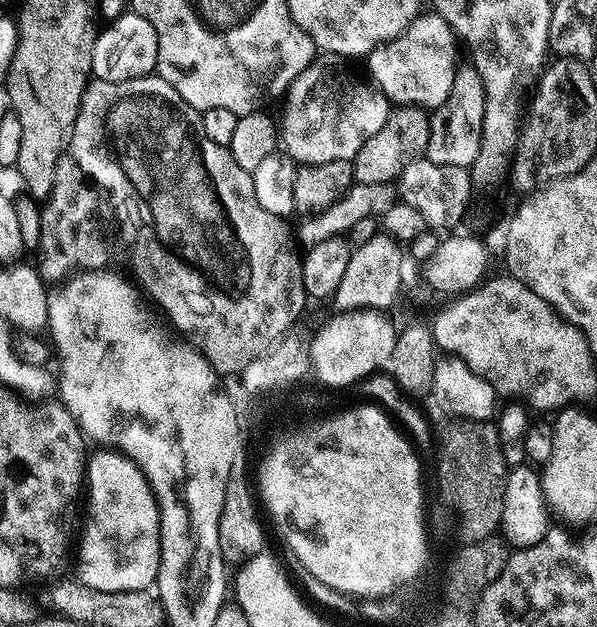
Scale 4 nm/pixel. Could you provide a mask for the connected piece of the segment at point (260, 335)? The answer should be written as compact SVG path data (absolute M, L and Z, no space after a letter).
M158 75L138 77L137 79L129 79L128 81L100 81L98 79L88 80L87 87L83 90L83 98L79 104L79 110L77 111L77 119L73 123L66 146L63 152L59 155L55 178L51 183L51 196L47 198L45 204L42 206L42 209L43 214L39 217L39 249L43 252L43 262L38 262L37 268L44 282L62 282L64 278L72 272L71 265L79 265L75 267L107 267L110 266L110 261L120 261L121 264L128 265L128 267L131 268L132 275L139 280L139 283L137 282L138 288L142 290L144 294L147 292L148 295L152 297L150 300L154 302L154 304L161 310L162 316L169 322L172 330L174 330L176 334L182 335L186 338L186 340L190 341L191 344L203 354L203 358L208 361L213 368L215 368L216 373L220 375L226 375L226 373L238 375L247 364L260 360L260 358L264 355L270 354L273 347L278 346L289 333L289 330L292 328L290 327L291 321L297 320L298 317L302 315L303 308L309 304L309 298L307 296L307 292L305 291L305 287L303 286L301 257L298 252L295 254L295 249L291 246L291 239L293 243L293 233L292 230L291 233L287 230L286 224L288 224L288 222L284 220L284 218L273 215L273 213L269 213L269 211L261 207L261 204L259 204L259 199L257 199L257 193L255 193L252 172L237 165L234 161L233 155L228 149L228 146L213 143L213 139L209 139L209 135L205 135L205 131L203 130L202 112L194 109L189 103L185 103L185 99L181 99L181 95L177 95L177 91L174 87L171 86L165 78Z

